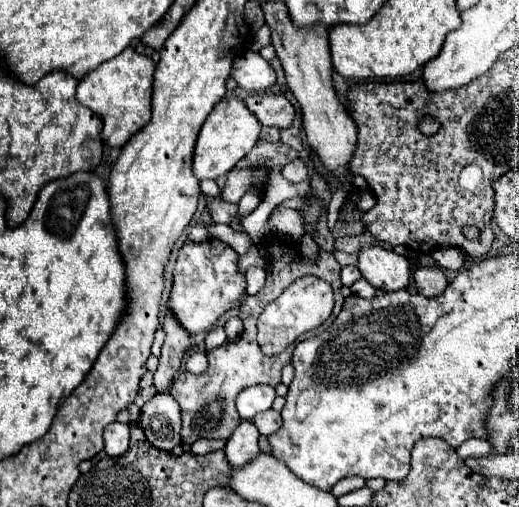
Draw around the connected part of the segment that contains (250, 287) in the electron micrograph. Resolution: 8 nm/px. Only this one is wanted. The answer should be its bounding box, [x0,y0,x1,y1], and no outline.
[246,266,266,296]

